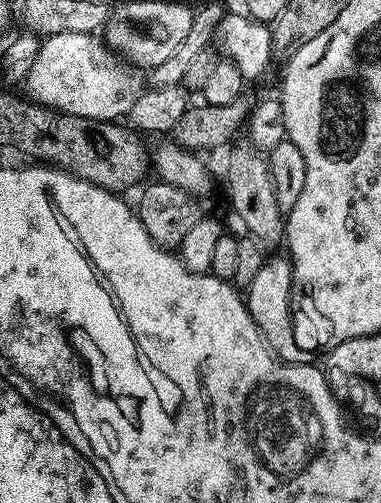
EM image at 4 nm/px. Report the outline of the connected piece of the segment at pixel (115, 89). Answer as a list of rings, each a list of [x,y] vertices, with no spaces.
[[[59,33],[42,42],[23,87],[29,90],[28,98],[34,103],[67,115],[117,121],[128,116],[142,90],[143,83],[137,80],[136,74],[128,62],[119,62],[118,56],[100,38],[83,33]]]

